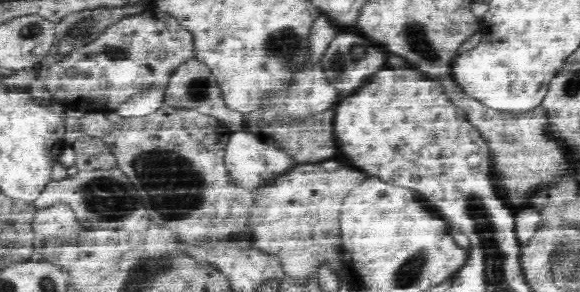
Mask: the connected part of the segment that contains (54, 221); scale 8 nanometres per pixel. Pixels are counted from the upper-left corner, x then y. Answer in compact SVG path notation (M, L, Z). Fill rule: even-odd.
M56 201L50 207L36 209L38 211L35 211L34 231L38 235L38 249L44 249L44 243L52 239L70 241L70 244L78 243L82 241L82 233L88 233L88 227L78 221L73 208L64 201Z

